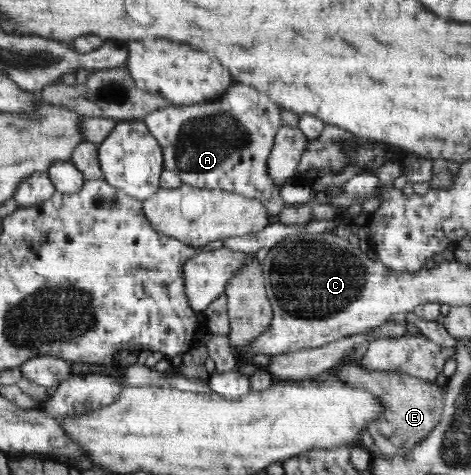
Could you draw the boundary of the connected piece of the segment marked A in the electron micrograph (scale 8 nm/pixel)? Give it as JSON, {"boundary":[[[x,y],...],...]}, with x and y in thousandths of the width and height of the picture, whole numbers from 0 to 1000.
{"boundary":[[[518,175],[488,177],[484,189],[452,215],[412,221],[365,219],[321,234],[301,253],[344,312],[348,358],[378,366],[389,387],[425,398],[480,400],[527,419],[584,419],[597,408],[597,394],[582,387],[565,356],[565,335],[599,265],[599,225],[565,198]]]}

